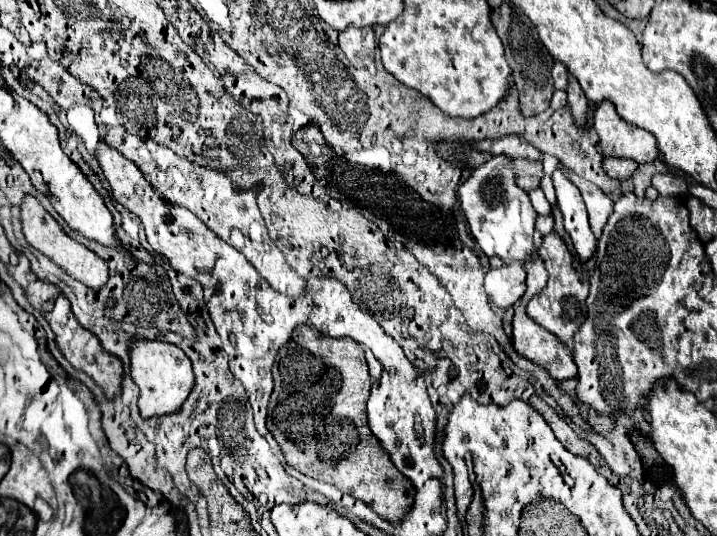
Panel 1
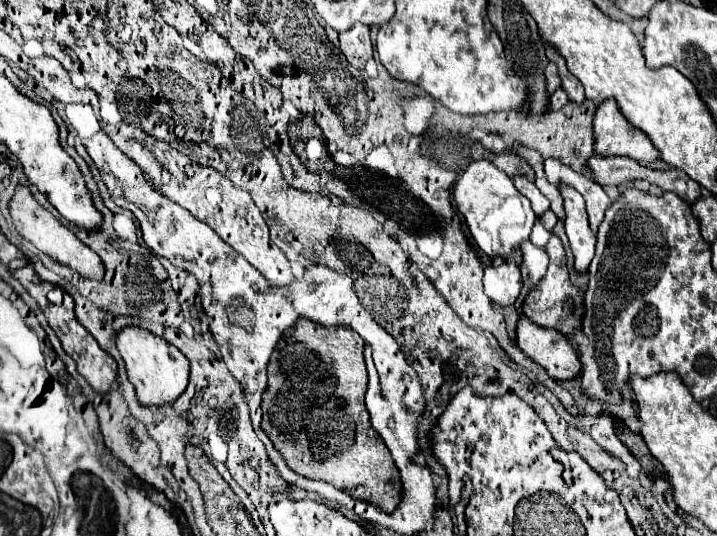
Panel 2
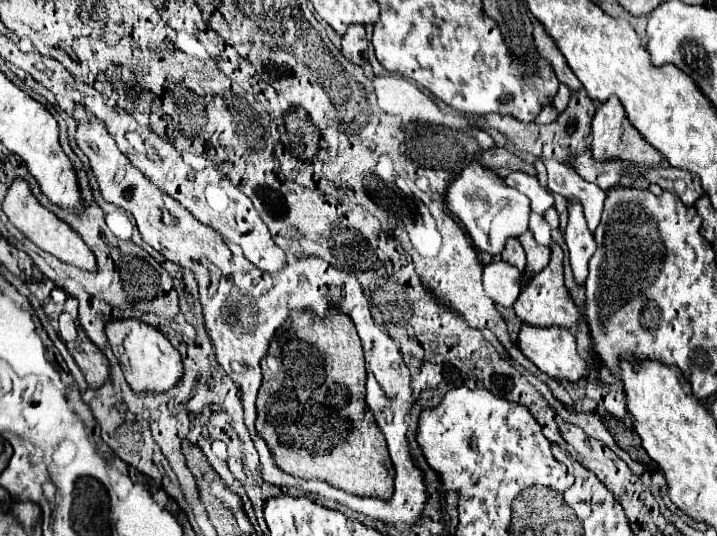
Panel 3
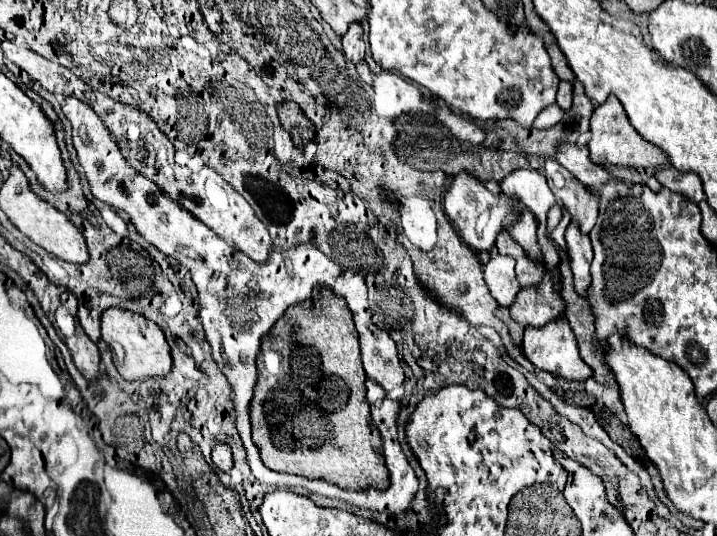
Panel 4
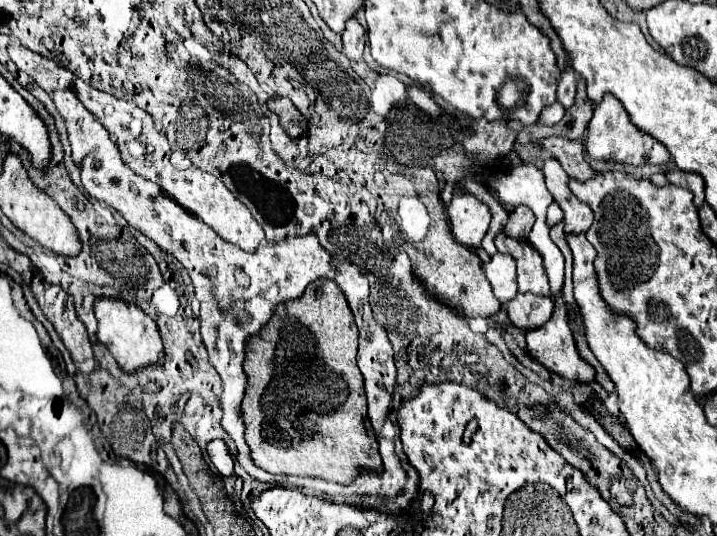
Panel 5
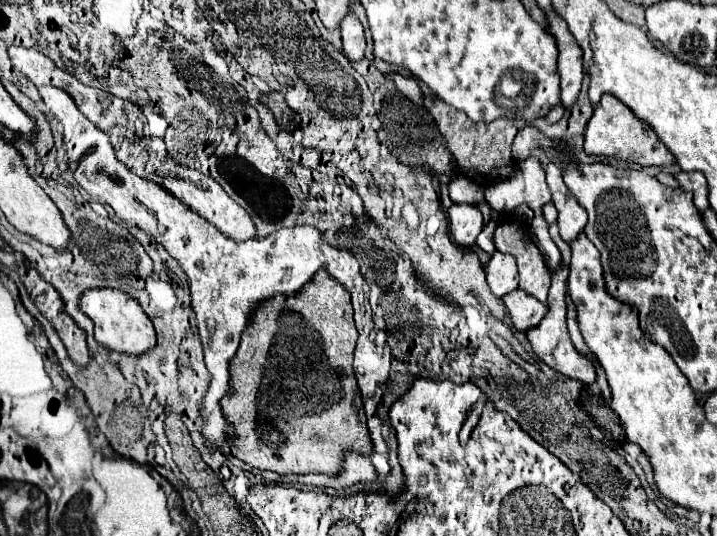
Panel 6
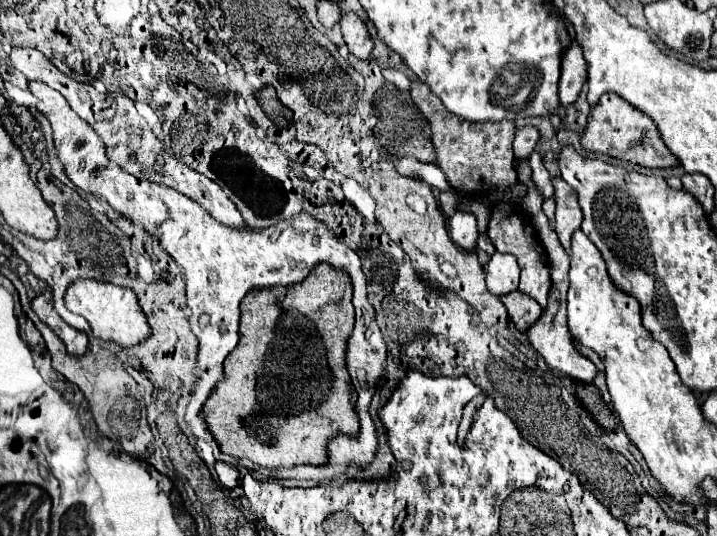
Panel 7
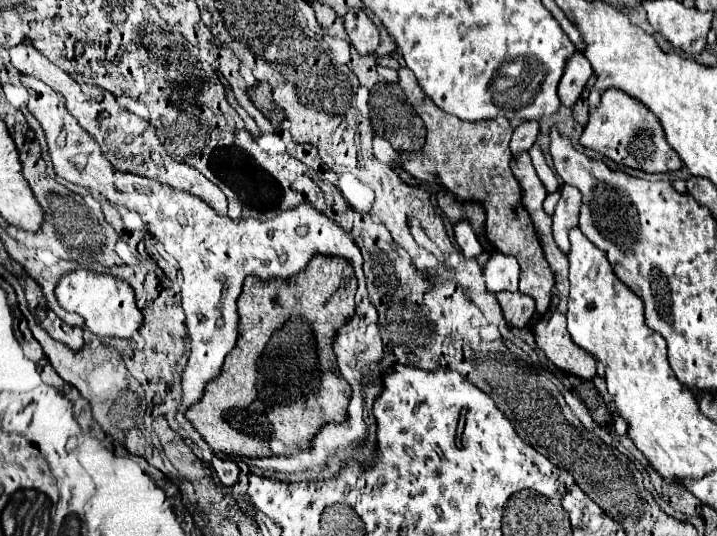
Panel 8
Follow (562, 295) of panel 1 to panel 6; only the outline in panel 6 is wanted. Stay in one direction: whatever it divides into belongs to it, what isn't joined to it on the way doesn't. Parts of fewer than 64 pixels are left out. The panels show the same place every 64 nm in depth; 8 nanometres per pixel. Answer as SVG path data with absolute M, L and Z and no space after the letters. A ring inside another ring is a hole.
M514 290L512 294L504 296L502 300L508 308L512 324L522 332L538 326L542 322L542 318L548 314L548 304L532 298L530 294L526 294L522 290Z

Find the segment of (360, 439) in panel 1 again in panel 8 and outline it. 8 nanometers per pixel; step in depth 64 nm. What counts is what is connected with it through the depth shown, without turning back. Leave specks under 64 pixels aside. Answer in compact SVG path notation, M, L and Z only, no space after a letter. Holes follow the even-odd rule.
M318 254L318 258L312 258L312 262L308 264L308 270L304 270L304 274L298 274L296 278L270 280L270 282L264 282L264 280L258 280L258 278L248 278L244 282L244 290L242 290L242 294L238 298L238 314L240 314L238 342L236 342L234 350L226 356L220 378L216 378L214 382L208 382L202 400L196 402L186 412L186 418L196 426L196 430L204 436L204 440L208 442L208 446L214 452L224 454L224 456L244 456L244 458L290 456L290 454L298 454L302 450L312 450L312 442L314 442L316 434L328 422L344 424L348 420L348 412L346 410L348 410L348 404L350 404L352 390L348 388L348 382L342 378L342 374L338 370L338 360L336 360L336 354L334 354L334 338L340 332L340 328L352 320L356 288L358 288L356 286L356 276L354 276L354 270L352 270L352 266L348 262L344 262L342 258L322 258L320 254Z

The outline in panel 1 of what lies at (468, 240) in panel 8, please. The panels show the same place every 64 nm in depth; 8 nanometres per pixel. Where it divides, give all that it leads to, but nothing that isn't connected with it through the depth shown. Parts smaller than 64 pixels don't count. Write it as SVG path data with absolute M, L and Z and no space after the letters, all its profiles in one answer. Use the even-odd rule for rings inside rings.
M500 154L476 168L472 176L458 186L458 196L470 232L486 256L498 256L502 262L520 264L536 260L536 246L532 242L536 212L528 192L516 184L514 158Z

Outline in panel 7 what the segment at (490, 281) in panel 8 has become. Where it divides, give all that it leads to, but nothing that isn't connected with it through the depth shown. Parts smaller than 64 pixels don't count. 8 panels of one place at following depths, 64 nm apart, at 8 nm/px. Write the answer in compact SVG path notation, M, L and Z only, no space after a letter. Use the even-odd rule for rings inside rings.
M494 252L484 270L486 270L486 286L494 296L500 298L518 288L516 256Z

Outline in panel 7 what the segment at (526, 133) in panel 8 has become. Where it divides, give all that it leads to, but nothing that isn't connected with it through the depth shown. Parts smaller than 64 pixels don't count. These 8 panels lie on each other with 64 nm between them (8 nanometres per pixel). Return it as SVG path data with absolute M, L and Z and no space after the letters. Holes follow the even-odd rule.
M532 126L520 128L516 132L516 138L514 138L514 156L516 156L516 160L526 160L532 154L532 150L536 148L538 138L540 138L540 134L538 134L536 128L532 128Z

